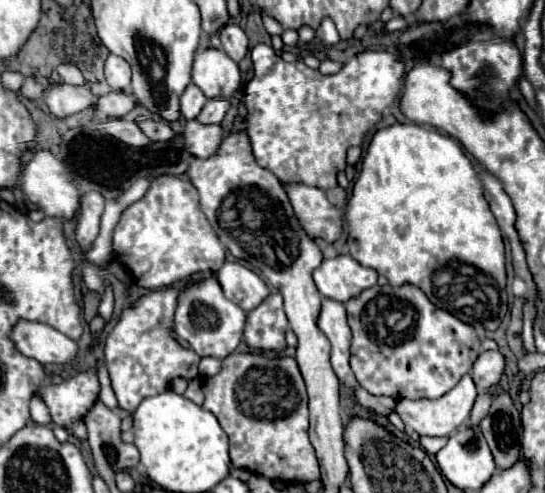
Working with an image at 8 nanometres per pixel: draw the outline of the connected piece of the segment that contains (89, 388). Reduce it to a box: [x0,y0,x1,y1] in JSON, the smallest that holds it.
[34,372,98,428]

